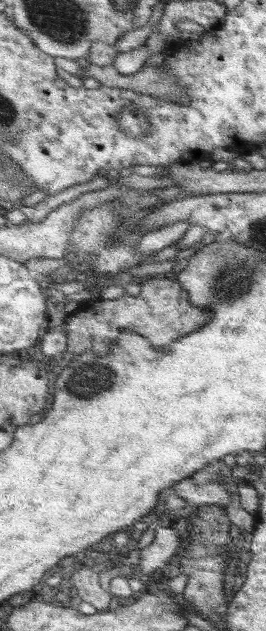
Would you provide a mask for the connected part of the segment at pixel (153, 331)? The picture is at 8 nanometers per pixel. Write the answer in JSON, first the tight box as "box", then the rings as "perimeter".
{"box":[65,275,211,357],"perimeter":[[[171,275],[152,276],[141,280],[140,293],[133,297],[130,292],[117,299],[83,301],[69,309],[65,333],[67,336],[66,353],[71,357],[92,351],[95,355],[105,355],[117,342],[119,331],[134,331],[149,339],[153,347],[165,347],[175,339],[197,331],[211,319],[209,309],[193,307],[190,295]]]}

